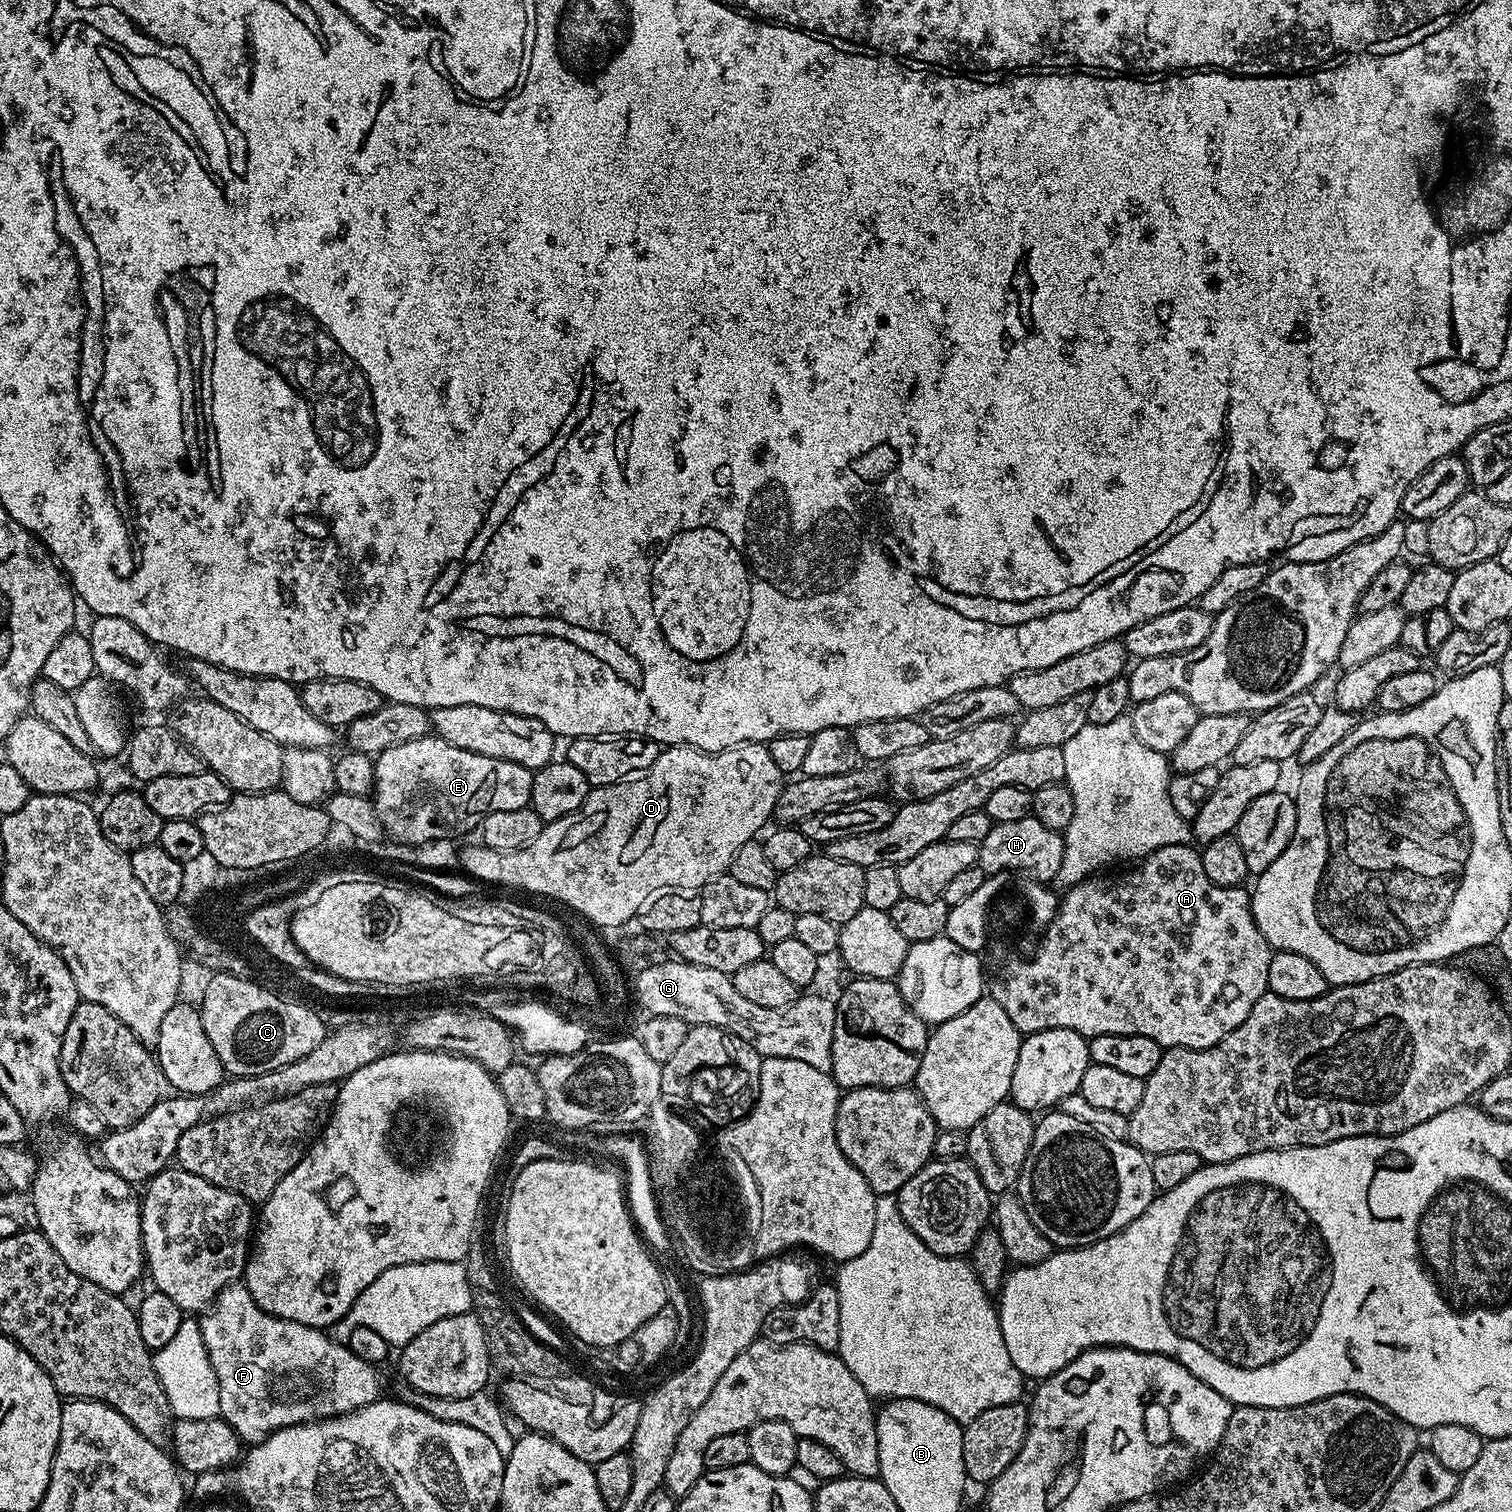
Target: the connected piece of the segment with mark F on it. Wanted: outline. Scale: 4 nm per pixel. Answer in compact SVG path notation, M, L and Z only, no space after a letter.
M243 1282L223 1288L216 1295L212 1307L199 1317L198 1323L202 1342L206 1342L206 1350L218 1378L220 1416L245 1445L260 1444L270 1433L295 1424L311 1424L313 1420L345 1416L381 1399L377 1365L362 1362L362 1358L350 1351L347 1343L333 1340L327 1331L302 1326L262 1311Z

